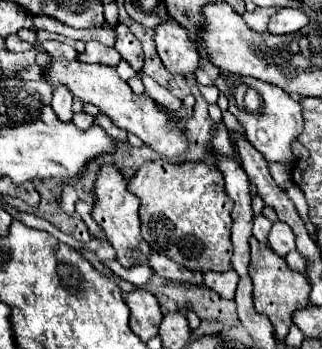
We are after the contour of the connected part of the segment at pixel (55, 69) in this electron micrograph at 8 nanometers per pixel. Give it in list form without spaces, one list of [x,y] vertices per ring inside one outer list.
[[[49,58],[49,62],[43,66],[43,76],[49,82],[51,88],[65,86],[73,96],[77,96],[81,102],[95,104],[101,114],[109,116],[115,126],[139,136],[147,146],[151,146],[155,152],[159,152],[165,158],[179,156],[187,148],[187,138],[183,130],[177,124],[169,124],[167,112],[161,110],[147,94],[133,94],[127,82],[123,82],[115,68],[103,66],[103,64],[83,64],[75,60],[65,58]]]

